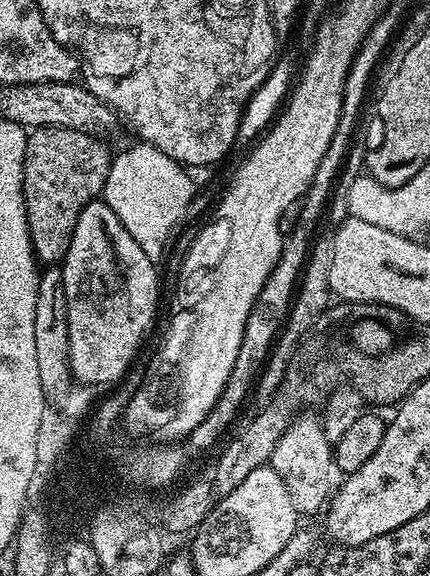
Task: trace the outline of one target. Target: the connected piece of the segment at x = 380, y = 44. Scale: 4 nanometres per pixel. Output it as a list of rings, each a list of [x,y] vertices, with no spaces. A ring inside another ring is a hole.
[[[384,16],[381,20],[375,22],[371,26],[370,32],[367,33],[363,45],[359,48],[358,54],[355,56],[354,63],[351,64],[350,74],[347,76],[346,89],[343,92],[342,115],[338,121],[337,129],[334,132],[333,139],[330,140],[329,148],[325,151],[325,156],[321,159],[321,164],[317,167],[317,174],[315,174],[313,183],[307,188],[305,195],[301,199],[294,201],[284,213],[284,239],[283,250],[277,259],[277,263],[273,267],[273,271],[269,275],[269,279],[265,279],[265,287],[261,287],[261,295],[257,295],[257,303],[253,303],[253,311],[249,311],[249,319],[245,323],[245,335],[241,335],[241,351],[237,351],[237,363],[233,363],[233,371],[229,371],[229,379],[225,383],[225,387],[221,391],[221,395],[217,395],[217,403],[213,403],[213,411],[209,411],[209,415],[205,415],[205,419],[201,419],[203,429],[200,427],[193,427],[195,437],[188,435],[191,438],[191,449],[187,449],[187,453],[193,457],[201,455],[206,449],[211,449],[215,444],[220,444],[219,436],[230,427],[235,421],[235,416],[239,413],[239,408],[243,405],[243,400],[248,400],[249,394],[252,392],[253,386],[256,384],[257,378],[264,365],[267,364],[267,358],[270,357],[272,348],[287,320],[287,314],[291,312],[291,306],[297,296],[297,286],[301,280],[301,274],[307,264],[309,250],[312,248],[313,242],[311,237],[313,229],[318,217],[322,216],[328,201],[330,200],[332,191],[331,187],[335,185],[336,179],[345,163],[345,153],[349,145],[351,133],[355,127],[357,115],[361,109],[361,103],[365,97],[365,91],[369,85],[369,81],[374,73],[378,70],[380,63],[385,55],[386,49],[390,46],[397,29],[394,29],[394,21]]]

